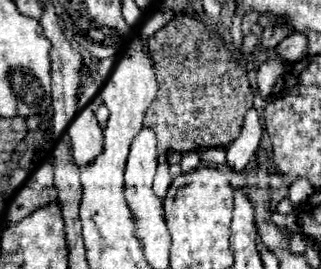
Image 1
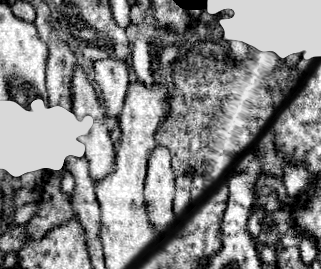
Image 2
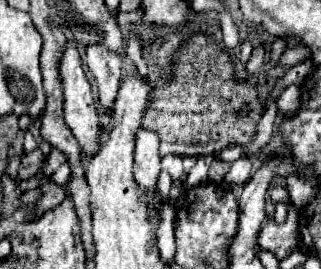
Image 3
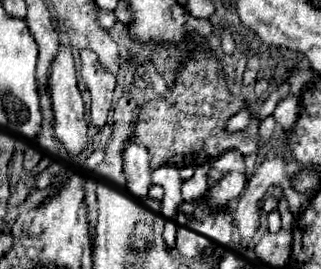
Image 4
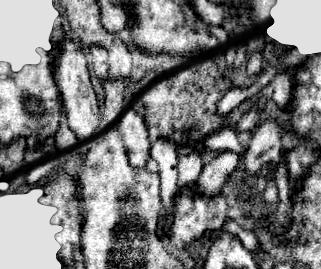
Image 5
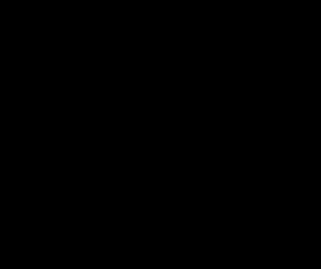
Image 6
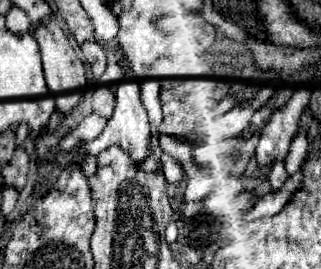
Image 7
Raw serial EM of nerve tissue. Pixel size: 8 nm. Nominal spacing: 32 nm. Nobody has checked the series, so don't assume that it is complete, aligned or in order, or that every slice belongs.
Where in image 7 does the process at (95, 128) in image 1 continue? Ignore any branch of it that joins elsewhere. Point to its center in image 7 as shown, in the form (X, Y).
(64, 75)

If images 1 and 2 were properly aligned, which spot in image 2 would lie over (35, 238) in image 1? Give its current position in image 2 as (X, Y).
(55, 261)

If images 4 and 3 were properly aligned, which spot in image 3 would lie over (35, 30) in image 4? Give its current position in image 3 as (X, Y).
(38, 24)

